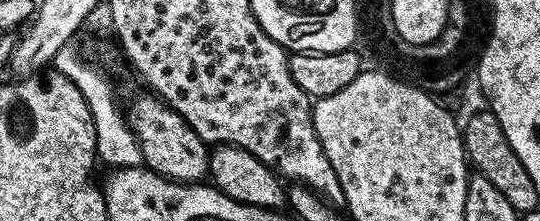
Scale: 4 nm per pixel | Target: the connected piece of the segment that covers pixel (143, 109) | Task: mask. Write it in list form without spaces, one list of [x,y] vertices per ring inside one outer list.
[[[152,93],[144,94],[127,107],[127,122],[141,147],[144,166],[178,183],[202,182],[209,174],[209,147],[162,99]]]

